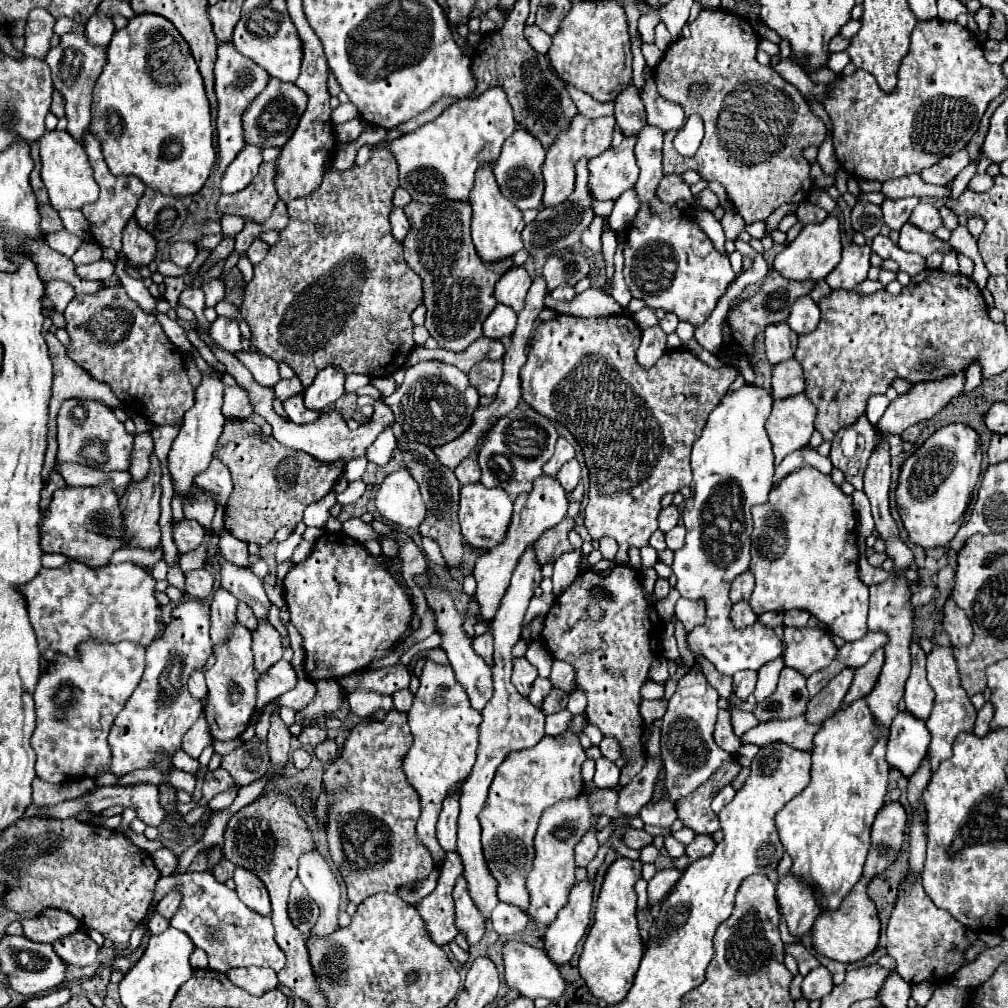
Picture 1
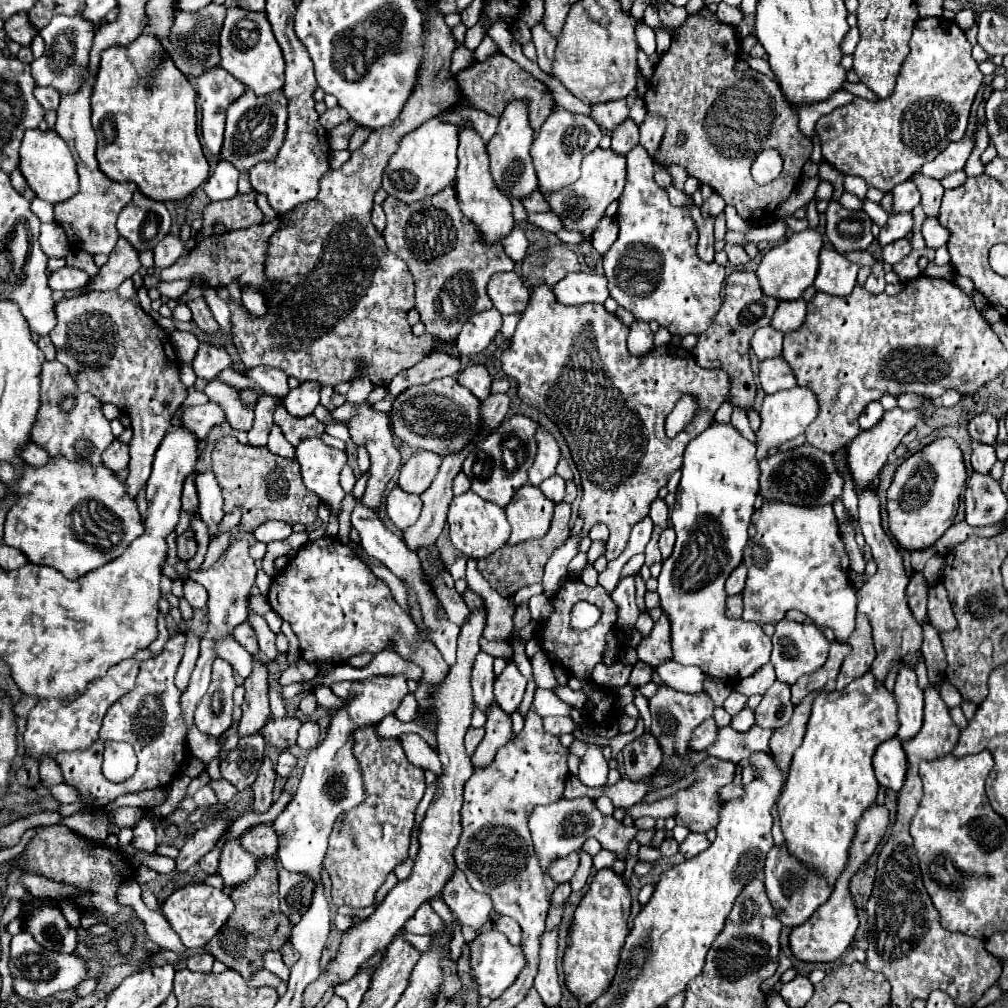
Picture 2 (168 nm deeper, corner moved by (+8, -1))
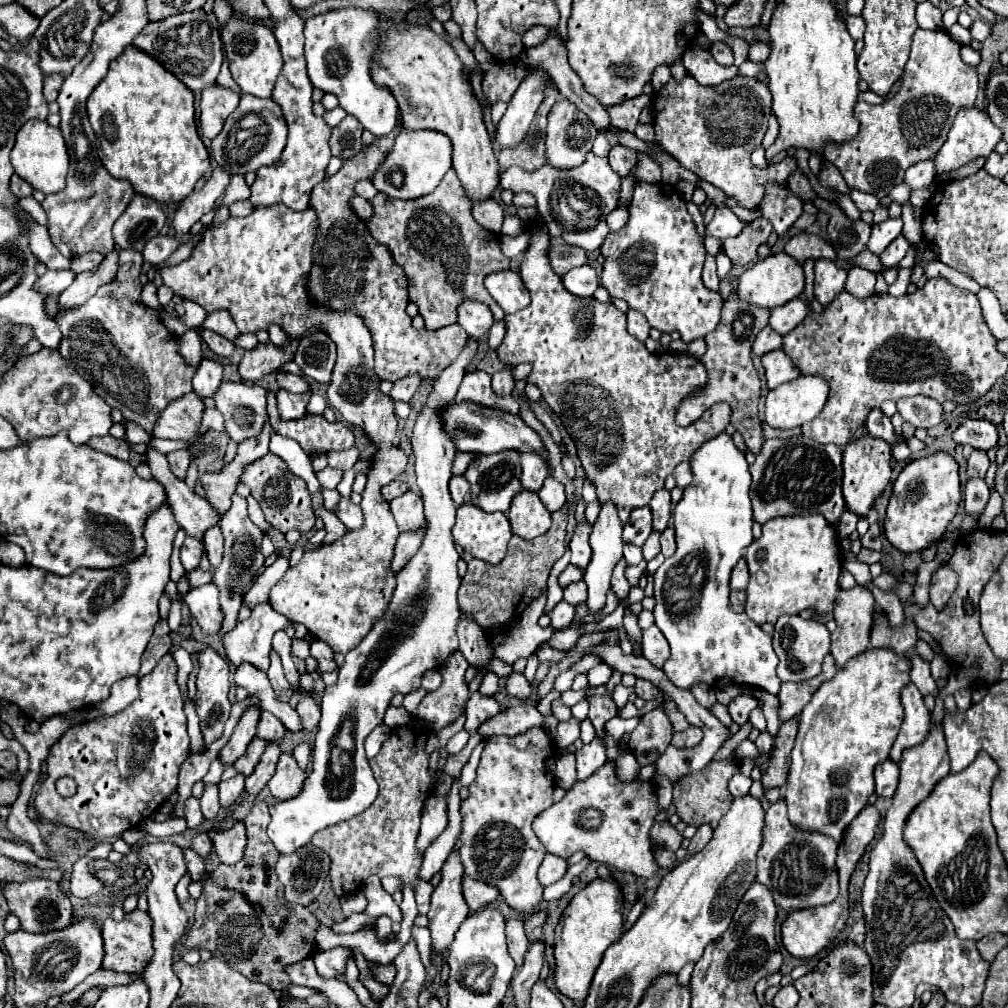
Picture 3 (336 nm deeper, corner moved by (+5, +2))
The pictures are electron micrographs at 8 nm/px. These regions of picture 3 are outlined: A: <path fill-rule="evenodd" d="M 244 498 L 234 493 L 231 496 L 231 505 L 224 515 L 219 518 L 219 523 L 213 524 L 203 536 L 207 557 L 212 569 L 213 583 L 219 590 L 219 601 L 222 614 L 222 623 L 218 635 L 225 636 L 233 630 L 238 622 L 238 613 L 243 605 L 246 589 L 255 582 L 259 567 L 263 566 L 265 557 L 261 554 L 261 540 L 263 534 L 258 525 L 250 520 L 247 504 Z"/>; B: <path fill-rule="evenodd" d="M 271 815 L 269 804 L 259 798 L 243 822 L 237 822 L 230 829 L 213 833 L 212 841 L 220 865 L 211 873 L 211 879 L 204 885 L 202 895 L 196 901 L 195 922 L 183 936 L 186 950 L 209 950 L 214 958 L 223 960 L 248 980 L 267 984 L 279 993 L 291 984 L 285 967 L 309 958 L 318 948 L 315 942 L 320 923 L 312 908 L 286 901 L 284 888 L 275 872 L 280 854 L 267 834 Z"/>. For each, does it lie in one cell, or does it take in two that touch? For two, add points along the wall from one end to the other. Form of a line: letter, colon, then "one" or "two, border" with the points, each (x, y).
A: two, border (219, 523), (218, 526), (223, 540), (222, 557), (215, 569)
B: two, border (243, 822), (246, 843), (242, 857), (236, 863), (220, 863)

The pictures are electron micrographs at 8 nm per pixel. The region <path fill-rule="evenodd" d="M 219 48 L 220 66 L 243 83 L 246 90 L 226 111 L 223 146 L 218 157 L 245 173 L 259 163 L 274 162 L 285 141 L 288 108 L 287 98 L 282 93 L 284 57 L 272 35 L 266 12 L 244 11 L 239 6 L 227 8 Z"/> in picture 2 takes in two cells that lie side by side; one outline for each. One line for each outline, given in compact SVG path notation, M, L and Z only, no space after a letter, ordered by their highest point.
M239 6L227 8L226 17L219 36L220 66L236 80L243 83L246 90L257 96L270 95L282 90L284 85L284 57L272 35L271 24L266 12L241 10Z
M245 90L240 99L228 107L224 130L223 146L219 160L232 163L240 173L249 172L262 162L274 162L283 146L287 131L287 98L282 90L270 95L257 96L251 90Z

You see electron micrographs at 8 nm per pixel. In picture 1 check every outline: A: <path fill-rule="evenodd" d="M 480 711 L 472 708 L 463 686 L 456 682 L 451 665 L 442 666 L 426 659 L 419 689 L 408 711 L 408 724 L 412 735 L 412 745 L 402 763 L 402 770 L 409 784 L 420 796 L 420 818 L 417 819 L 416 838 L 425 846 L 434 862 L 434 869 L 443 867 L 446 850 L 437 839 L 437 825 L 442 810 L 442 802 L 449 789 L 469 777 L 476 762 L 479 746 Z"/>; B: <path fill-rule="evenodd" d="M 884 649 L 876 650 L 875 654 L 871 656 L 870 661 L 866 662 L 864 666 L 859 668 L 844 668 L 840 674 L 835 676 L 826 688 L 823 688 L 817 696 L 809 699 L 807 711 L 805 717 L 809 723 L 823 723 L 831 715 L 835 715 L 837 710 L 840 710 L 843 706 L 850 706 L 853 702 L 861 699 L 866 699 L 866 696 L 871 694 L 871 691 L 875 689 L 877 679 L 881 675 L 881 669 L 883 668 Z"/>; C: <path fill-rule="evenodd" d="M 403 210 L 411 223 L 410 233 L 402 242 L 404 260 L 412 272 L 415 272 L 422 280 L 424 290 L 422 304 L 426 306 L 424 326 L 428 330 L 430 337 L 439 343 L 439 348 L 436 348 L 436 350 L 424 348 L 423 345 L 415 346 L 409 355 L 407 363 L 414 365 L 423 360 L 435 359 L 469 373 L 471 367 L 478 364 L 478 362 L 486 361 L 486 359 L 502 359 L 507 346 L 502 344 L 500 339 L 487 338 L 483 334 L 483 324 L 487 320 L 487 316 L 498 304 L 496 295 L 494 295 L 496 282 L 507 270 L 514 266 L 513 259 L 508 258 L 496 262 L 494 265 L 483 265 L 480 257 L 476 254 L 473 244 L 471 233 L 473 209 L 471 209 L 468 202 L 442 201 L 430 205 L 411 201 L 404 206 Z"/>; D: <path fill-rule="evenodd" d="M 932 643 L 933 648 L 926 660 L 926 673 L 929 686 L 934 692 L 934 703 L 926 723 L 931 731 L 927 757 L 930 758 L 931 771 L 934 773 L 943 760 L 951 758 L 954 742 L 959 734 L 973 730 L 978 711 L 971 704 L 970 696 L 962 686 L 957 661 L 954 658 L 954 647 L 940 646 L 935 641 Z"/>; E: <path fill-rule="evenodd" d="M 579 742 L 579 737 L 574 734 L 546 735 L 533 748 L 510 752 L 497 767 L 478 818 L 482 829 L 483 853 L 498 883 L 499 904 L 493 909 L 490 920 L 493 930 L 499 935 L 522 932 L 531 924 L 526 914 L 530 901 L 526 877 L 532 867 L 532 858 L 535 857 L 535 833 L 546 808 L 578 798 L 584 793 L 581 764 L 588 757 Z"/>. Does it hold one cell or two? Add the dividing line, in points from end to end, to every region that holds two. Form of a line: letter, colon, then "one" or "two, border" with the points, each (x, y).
A: one
B: two, border (855, 669), (852, 681), (842, 698), (843, 705)
C: two, border (484, 335), (477, 337), (461, 351), (439, 347)
D: one
E: two, border (499, 901), (513, 903), (525, 911)

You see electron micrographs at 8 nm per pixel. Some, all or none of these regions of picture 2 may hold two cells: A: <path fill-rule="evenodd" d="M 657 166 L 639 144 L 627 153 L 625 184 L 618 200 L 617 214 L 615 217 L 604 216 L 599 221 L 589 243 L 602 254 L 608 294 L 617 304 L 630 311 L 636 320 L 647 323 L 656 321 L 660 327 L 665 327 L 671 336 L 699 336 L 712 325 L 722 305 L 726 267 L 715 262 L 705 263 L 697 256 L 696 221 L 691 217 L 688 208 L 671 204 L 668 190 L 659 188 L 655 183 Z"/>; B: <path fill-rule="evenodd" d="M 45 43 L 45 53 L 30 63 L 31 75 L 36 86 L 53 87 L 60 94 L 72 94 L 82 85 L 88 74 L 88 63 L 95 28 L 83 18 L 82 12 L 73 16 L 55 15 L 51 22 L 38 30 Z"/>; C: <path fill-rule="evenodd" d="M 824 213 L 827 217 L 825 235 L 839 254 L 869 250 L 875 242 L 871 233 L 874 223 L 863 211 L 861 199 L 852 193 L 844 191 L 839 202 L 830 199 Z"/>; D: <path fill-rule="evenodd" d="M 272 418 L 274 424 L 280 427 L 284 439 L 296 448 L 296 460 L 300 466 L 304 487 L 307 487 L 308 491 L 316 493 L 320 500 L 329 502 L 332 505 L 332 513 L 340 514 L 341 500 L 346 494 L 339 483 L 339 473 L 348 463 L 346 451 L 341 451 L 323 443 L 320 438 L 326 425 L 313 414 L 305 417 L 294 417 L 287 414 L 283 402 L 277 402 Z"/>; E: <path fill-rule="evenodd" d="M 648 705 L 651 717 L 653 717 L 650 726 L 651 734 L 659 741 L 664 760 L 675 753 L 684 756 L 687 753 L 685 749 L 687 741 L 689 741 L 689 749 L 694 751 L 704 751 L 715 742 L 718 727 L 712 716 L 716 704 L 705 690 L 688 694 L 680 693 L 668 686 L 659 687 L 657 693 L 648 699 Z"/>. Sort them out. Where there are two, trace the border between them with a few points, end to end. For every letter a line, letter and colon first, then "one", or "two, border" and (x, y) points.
A: two, border (615, 217), (618, 227), (616, 239), (601, 253)
B: one
C: two, border (837, 202), (850, 210), (862, 211)
D: two, border (319, 438), (305, 438), (295, 447)
E: two, border (711, 716), (705, 718), (692, 731), (689, 740)

